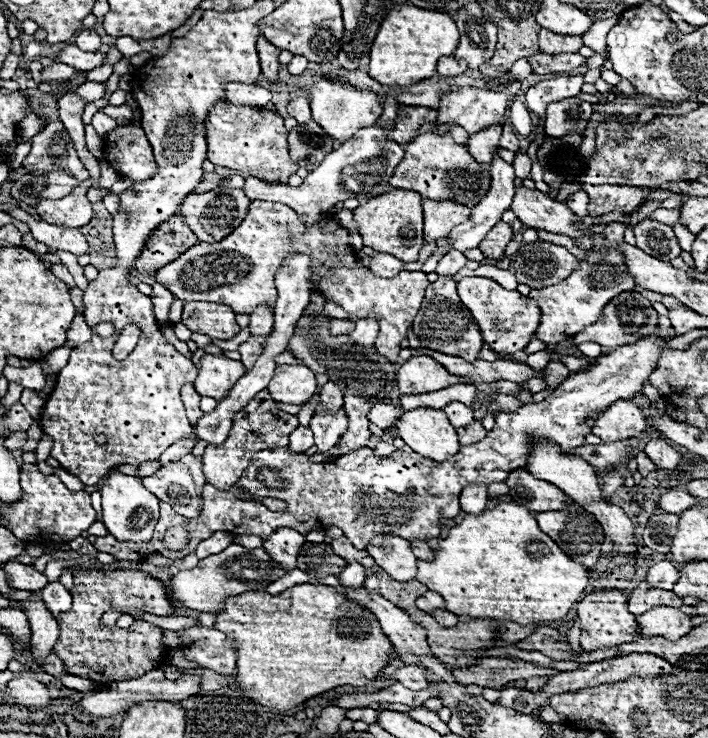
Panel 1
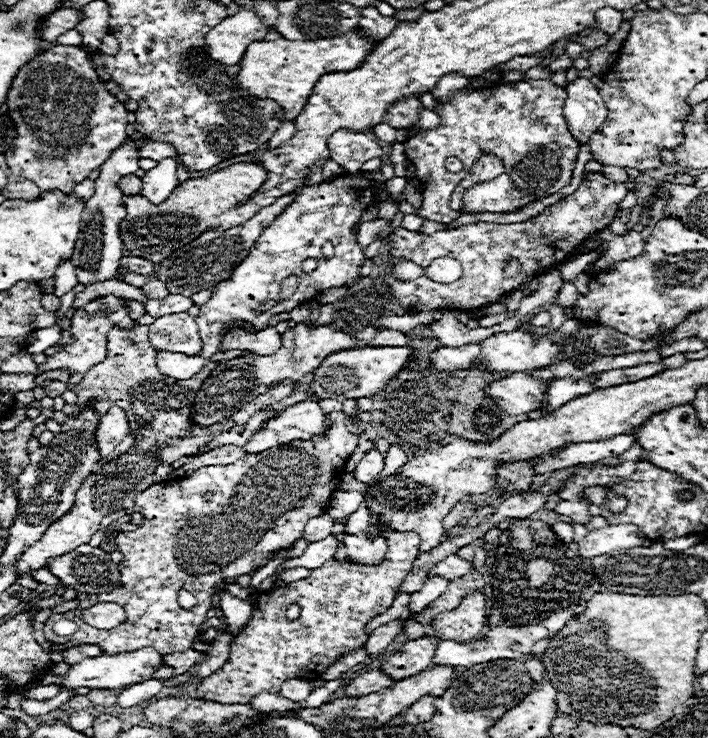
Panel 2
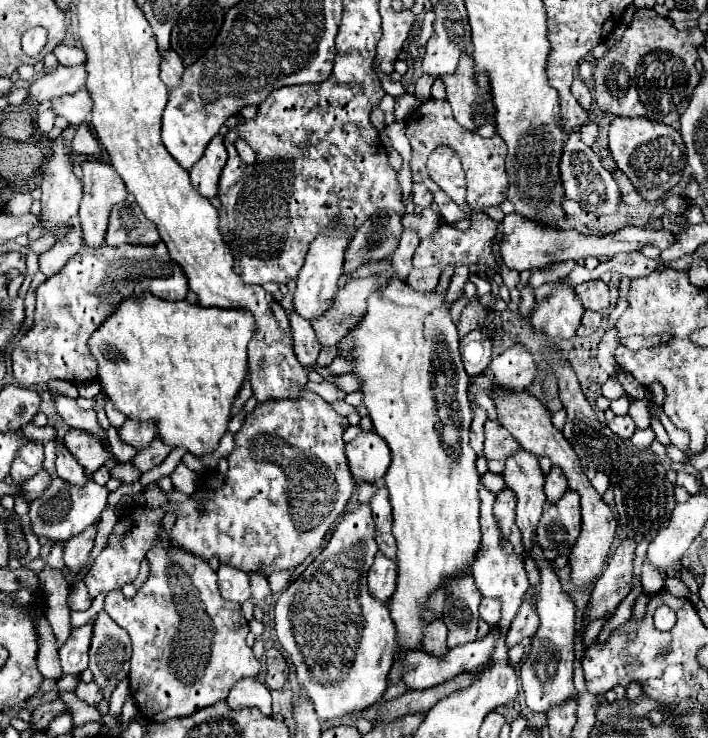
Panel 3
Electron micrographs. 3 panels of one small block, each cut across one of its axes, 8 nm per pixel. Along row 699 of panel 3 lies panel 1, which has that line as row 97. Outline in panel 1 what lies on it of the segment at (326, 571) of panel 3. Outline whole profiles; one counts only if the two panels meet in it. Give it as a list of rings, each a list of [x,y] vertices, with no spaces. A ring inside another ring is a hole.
[[[320,76],[312,82],[312,86],[306,88],[310,92],[310,108],[312,108],[312,118],[338,142],[348,140],[358,128],[366,128],[378,122],[382,114],[382,102],[380,96],[372,90],[362,90],[348,86],[344,82],[330,80],[326,76]]]

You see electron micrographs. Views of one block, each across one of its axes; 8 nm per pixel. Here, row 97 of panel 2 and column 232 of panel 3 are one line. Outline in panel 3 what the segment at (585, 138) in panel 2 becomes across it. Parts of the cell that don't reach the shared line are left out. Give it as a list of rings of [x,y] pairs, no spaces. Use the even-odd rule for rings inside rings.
[[[220,564],[220,568],[216,570],[216,576],[218,576],[220,592],[226,600],[242,604],[244,600],[250,598],[250,584],[248,584],[248,574],[246,572]]]

